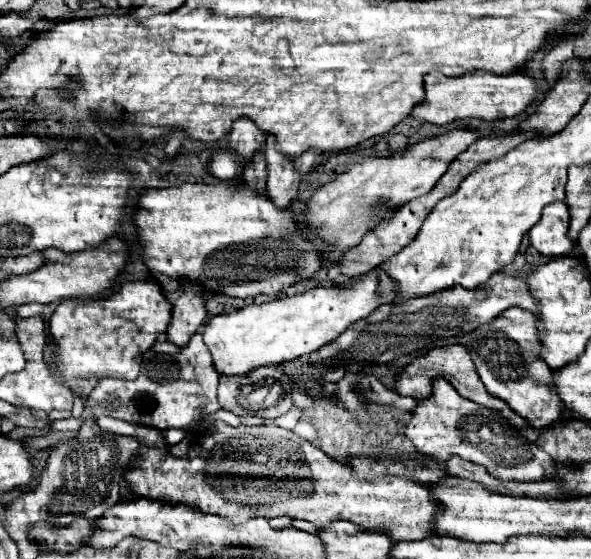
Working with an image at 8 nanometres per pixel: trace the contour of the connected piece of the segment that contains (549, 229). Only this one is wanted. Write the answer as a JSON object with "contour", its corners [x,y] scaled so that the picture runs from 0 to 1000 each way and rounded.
{"contour":[[[937,360],[920,370],[917,392],[897,410],[897,438],[920,460],[961,456],[971,445],[971,435],[961,431],[961,374],[954,360]]]}

